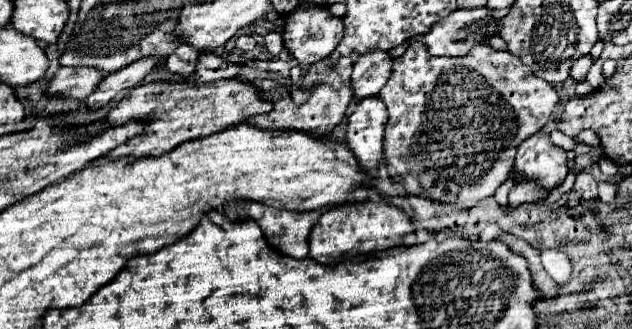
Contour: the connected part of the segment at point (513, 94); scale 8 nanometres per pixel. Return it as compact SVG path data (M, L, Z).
M412 42L410 48L406 48L406 52L393 61L392 76L386 82L386 86L380 90L380 100L386 104L390 120L386 124L386 132L384 132L384 162L388 168L388 176L392 178L394 184L402 184L406 194L414 194L414 196L422 196L422 198L430 198L434 202L440 204L460 204L462 208L472 208L476 202L492 196L496 192L496 188L510 176L512 168L514 168L514 158L516 158L516 148L530 136L534 136L536 132L542 130L542 126L550 120L552 110L558 102L558 94L554 90L554 86L542 78L536 78L530 68L526 68L526 64L522 64L522 60L518 56L512 56L510 52L498 52L486 44L478 44L474 46L474 50L468 56L462 58L436 58L428 54L426 44L422 42Z

